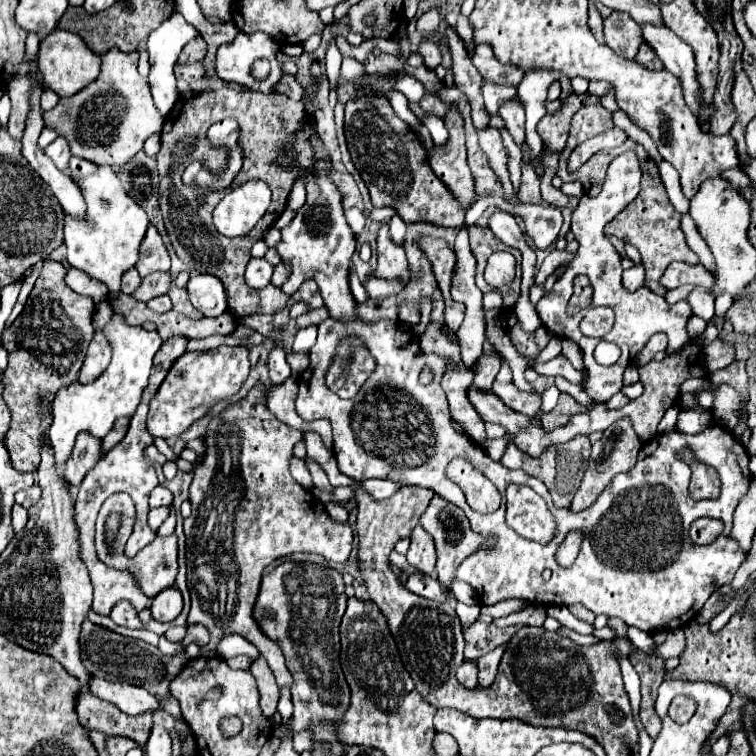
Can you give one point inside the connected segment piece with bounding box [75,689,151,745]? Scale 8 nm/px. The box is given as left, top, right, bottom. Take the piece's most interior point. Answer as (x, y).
(93, 713)

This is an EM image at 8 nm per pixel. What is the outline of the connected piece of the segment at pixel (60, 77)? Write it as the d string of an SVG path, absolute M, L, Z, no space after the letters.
M55 29L51 35L47 35L41 41L37 63L39 63L39 73L41 73L45 87L55 91L59 97L71 97L77 91L81 91L83 87L87 87L89 81L97 79L101 59L93 51L89 51L85 47L85 43L81 43L81 39L77 39L77 35Z

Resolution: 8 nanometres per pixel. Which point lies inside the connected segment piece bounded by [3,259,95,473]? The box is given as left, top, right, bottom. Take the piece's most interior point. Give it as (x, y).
(46, 344)

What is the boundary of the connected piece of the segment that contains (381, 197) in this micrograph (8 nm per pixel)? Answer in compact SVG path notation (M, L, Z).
M369 95L345 103L345 139L351 159L369 189L373 207L393 207L405 223L425 221L439 227L463 225L465 209L453 203L449 189L433 175L415 131L395 115L385 97Z

